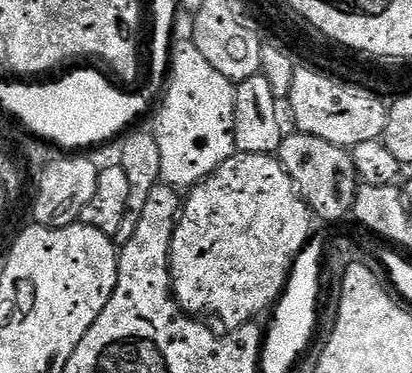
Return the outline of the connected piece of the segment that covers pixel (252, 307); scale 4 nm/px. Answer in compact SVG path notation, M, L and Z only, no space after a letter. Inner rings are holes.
M241 153L240 156L236 158L236 160L230 159L228 161L224 161L224 163L221 164L220 167L218 167L217 170L215 170L215 172L213 172L213 174L210 175L210 177L205 178L205 180L202 181L201 184L192 186L192 188L188 190L187 196L189 196L189 199L187 197L184 200L183 210L180 215L178 225L177 225L177 228L174 230L173 247L169 251L170 268L173 274L174 296L177 298L177 302L181 306L182 310L184 310L184 312L190 315L200 315L202 318L205 318L205 319L210 319L209 317L218 317L218 319L221 320L223 324L229 325L225 327L228 327L230 330L238 329L240 325L250 324L250 322L252 322L254 319L257 319L257 316L259 316L260 313L263 312L264 309L267 308L269 304L270 305L268 309L270 308L270 306L274 304L274 302L278 300L278 298L281 297L283 292L285 292L285 287L289 281L290 270L293 268L293 265L296 263L298 257L302 252L302 249L304 249L305 246L308 245L308 243L311 240L311 234L313 233L311 231L313 229L313 224L315 224L315 218L313 216L313 212L309 210L309 204L307 204L307 202L304 201L303 198L301 198L301 193L297 189L297 184L293 182L293 180L291 179L291 175L287 175L287 171L285 170L285 168L281 166L280 160L278 160L276 156L273 156L267 153Z

